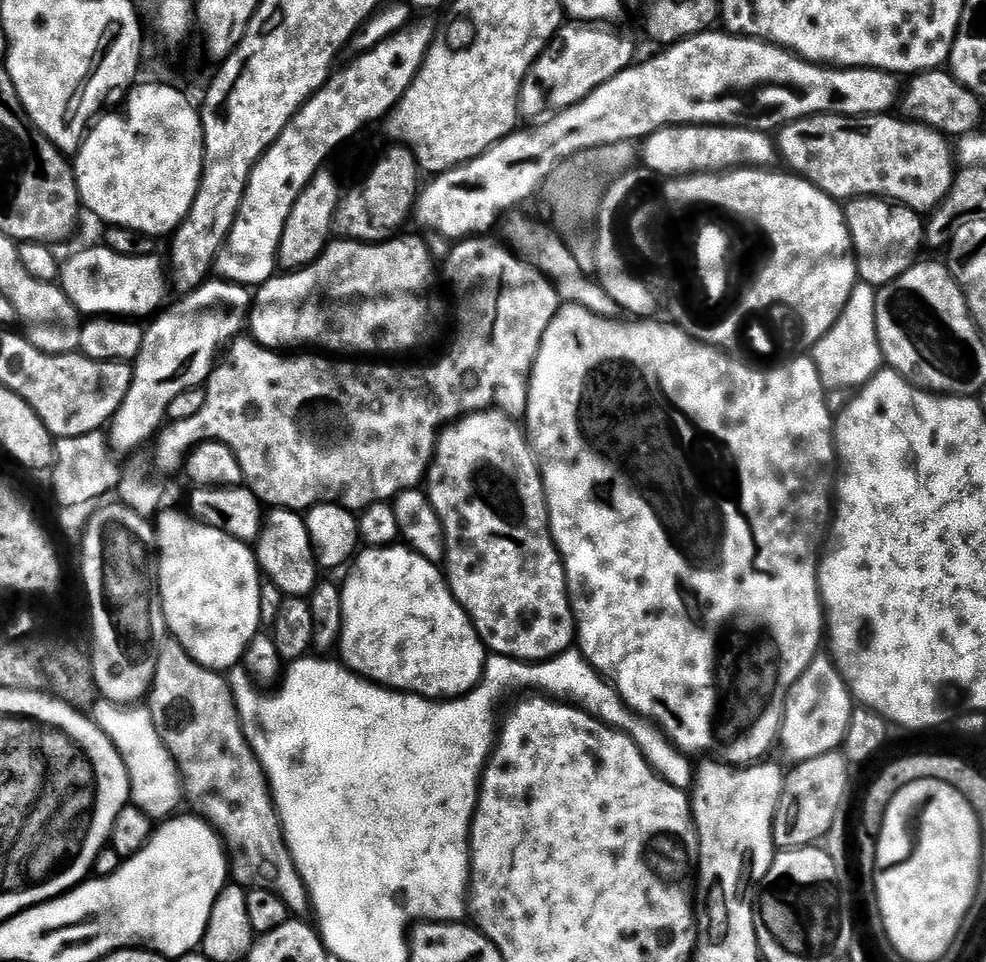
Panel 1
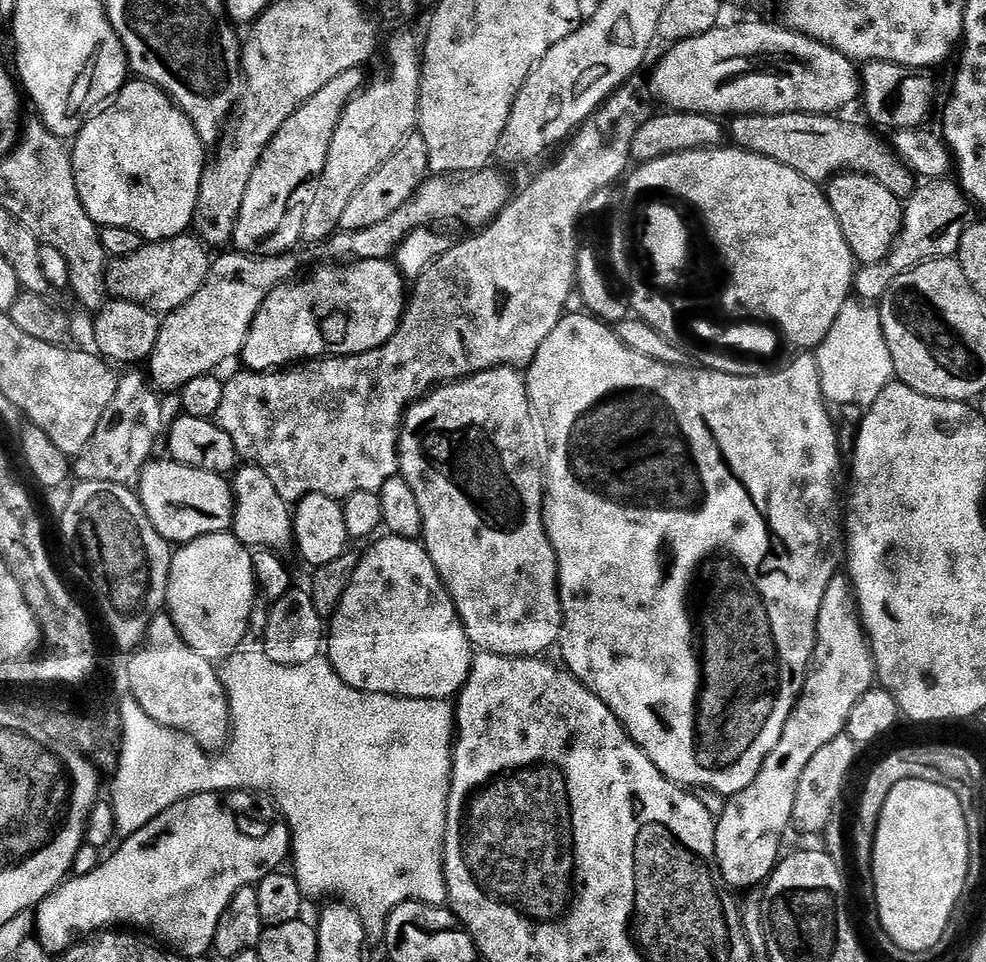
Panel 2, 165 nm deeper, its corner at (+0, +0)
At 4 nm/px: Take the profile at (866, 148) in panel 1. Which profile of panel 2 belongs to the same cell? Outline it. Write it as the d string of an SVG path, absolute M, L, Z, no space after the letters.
M787 112L781 116L738 116L731 121L730 136L745 152L782 162L782 166L798 170L798 174L819 185L837 174L855 174L882 182L882 186L886 186L886 190L890 190L890 194L897 196L901 202L916 193L916 173L895 147L879 136L879 131L873 130L867 123L851 124L848 120L840 119L836 114L807 112Z

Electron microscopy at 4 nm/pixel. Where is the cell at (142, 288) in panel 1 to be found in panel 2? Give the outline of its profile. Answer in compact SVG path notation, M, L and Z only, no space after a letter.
M195 235L175 236L172 240L154 240L145 243L138 254L115 258L104 269L104 286L113 300L134 302L157 314L178 310L206 282L210 271L210 252Z

